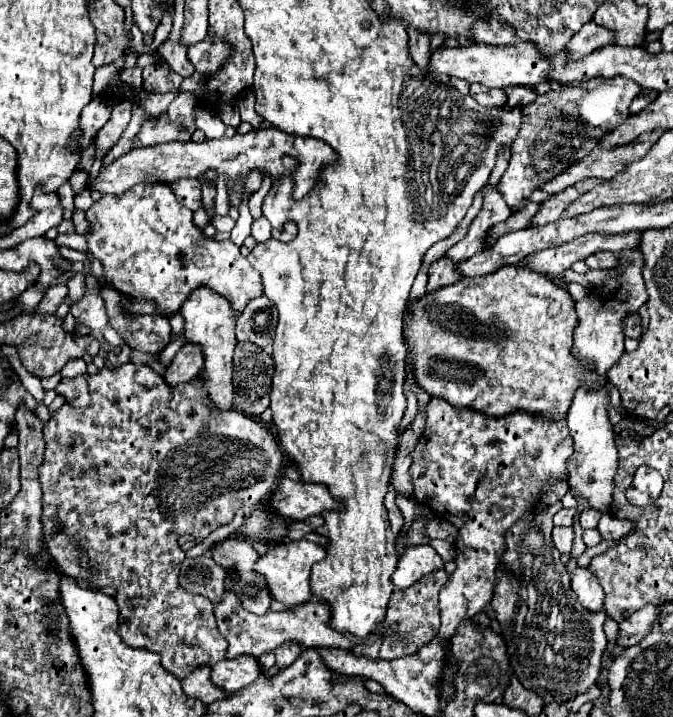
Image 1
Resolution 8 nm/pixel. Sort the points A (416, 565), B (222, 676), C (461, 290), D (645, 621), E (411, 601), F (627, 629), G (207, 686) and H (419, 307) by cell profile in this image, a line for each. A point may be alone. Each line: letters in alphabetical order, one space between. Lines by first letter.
A
B
C H
D F
E
G

